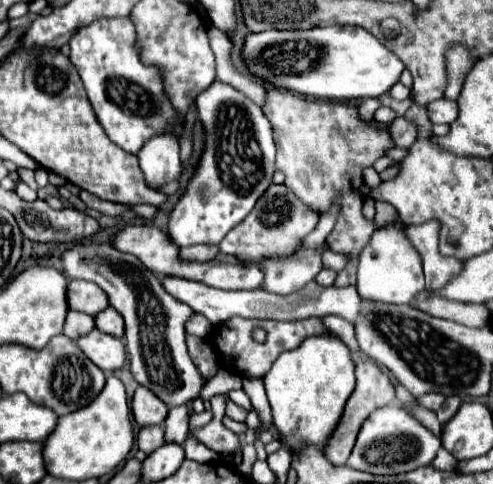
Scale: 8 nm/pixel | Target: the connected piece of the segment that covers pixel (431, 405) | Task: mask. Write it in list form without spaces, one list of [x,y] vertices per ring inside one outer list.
[[[427,393],[427,395],[421,395],[419,401],[421,401],[427,409],[437,411],[437,409],[445,403],[445,395],[441,395],[441,393]]]

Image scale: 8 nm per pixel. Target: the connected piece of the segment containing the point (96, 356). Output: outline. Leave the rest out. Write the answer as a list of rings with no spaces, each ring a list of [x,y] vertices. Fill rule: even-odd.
[[[93,329],[91,333],[77,339],[75,343],[105,373],[113,373],[125,363],[125,347],[121,339],[109,337],[99,329]]]

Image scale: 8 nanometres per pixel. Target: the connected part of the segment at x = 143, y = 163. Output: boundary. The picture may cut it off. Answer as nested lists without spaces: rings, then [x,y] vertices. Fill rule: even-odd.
[[[171,133],[149,139],[137,157],[149,189],[159,189],[181,175],[179,141]]]

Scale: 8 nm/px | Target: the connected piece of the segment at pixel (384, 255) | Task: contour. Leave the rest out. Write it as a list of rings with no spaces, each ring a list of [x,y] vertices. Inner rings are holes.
[[[391,225],[383,229],[375,229],[369,245],[359,255],[359,271],[357,271],[357,291],[365,301],[393,303],[405,305],[415,299],[417,293],[425,289],[421,257],[409,245],[403,227]]]

